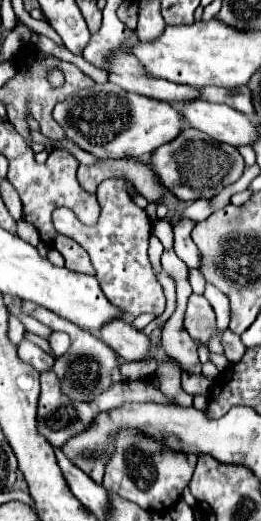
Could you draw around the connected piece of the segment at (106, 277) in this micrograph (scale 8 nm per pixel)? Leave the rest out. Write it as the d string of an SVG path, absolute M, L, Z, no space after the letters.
M105 179L97 187L97 201L101 205L101 215L97 225L83 225L77 221L75 215L71 215L71 209L57 209L53 213L53 225L59 233L75 239L81 243L81 247L89 253L91 263L97 271L99 285L105 293L105 297L123 313L129 313L131 317L137 317L141 313L155 313L161 315L165 311L165 295L163 287L153 275L147 247L149 247L149 235L151 235L151 221L145 209L137 207L129 193L125 193L125 183L121 179Z

